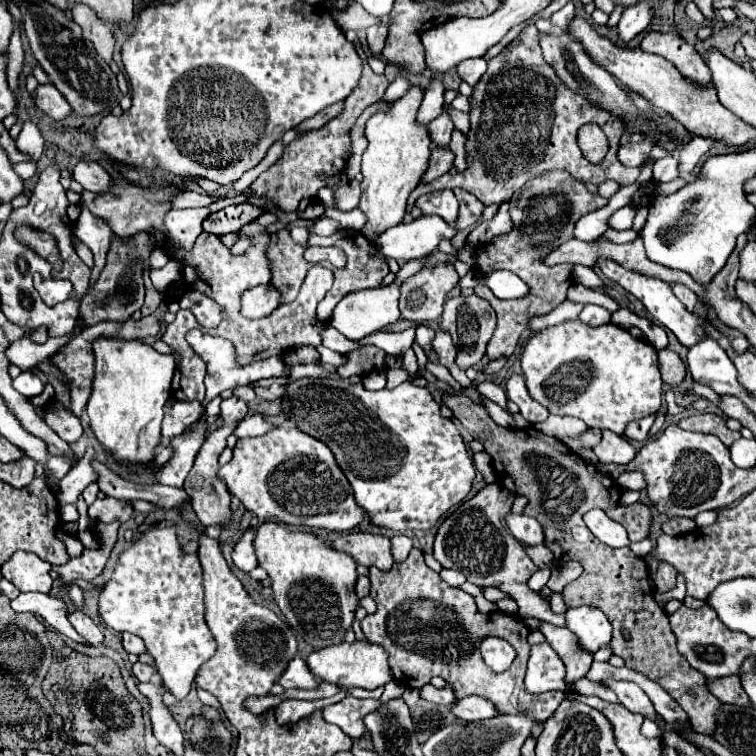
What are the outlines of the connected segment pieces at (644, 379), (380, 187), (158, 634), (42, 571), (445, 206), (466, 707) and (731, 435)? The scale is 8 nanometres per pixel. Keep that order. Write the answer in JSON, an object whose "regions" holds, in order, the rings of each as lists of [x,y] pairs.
{"regions":[[[[571,319],[545,327],[527,341],[521,369],[527,391],[551,415],[577,417],[589,427],[611,429],[617,435],[623,435],[629,421],[657,413],[663,401],[655,347],[615,323],[591,327]]],[[[413,85],[413,87],[409,87],[409,91],[403,97],[395,99],[385,111],[375,113],[367,121],[365,135],[369,139],[369,147],[363,153],[363,161],[361,161],[363,181],[361,181],[361,203],[359,203],[359,209],[367,215],[367,225],[361,231],[371,241],[375,241],[377,235],[383,233],[385,229],[389,229],[393,225],[399,225],[403,221],[405,207],[407,207],[407,197],[421,183],[421,177],[427,171],[429,157],[431,157],[431,145],[433,143],[431,143],[431,135],[429,135],[427,125],[419,125],[417,123],[417,111],[419,111],[421,101],[423,101],[423,87]]],[[[157,527],[143,533],[127,551],[117,559],[113,577],[99,593],[99,615],[107,627],[117,633],[139,635],[151,657],[155,659],[157,671],[163,677],[167,689],[181,701],[191,691],[197,669],[215,653],[217,643],[205,623],[205,601],[203,601],[203,579],[201,563],[197,553],[185,553],[177,541],[175,527]]],[[[17,551],[1,569],[3,569],[3,577],[23,593],[27,591],[49,593],[53,587],[53,579],[49,575],[51,563],[27,551]]],[[[443,189],[443,191],[429,193],[429,195],[421,195],[417,199],[417,207],[425,215],[439,215],[449,225],[455,227],[455,219],[457,219],[457,213],[459,213],[459,203],[457,203],[457,199],[455,199],[451,189]]],[[[463,697],[455,703],[453,713],[457,719],[461,721],[483,721],[483,719],[491,719],[495,715],[499,715],[499,711],[495,709],[495,705],[483,697]]],[[[711,413],[687,417],[687,419],[683,419],[679,423],[679,427],[681,429],[687,429],[687,431],[695,431],[695,433],[711,433],[711,435],[717,435],[727,447],[731,447],[737,439],[741,439],[741,433],[739,431],[727,429],[723,417],[711,415]]]]}

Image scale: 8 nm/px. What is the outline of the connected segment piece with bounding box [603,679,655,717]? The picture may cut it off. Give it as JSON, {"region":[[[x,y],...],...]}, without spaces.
{"region":[[[603,681],[603,685],[607,685],[609,689],[615,691],[615,695],[619,697],[619,701],[629,709],[629,711],[639,711],[645,717],[655,717],[655,709],[653,703],[649,701],[649,697],[643,693],[641,687],[637,687],[635,683],[629,681]]]}

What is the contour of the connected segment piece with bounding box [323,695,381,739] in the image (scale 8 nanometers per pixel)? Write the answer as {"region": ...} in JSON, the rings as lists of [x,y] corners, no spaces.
{"region":[[[347,695],[341,703],[329,705],[323,709],[323,719],[327,723],[335,723],[339,725],[347,735],[361,737],[365,727],[363,727],[363,715],[375,711],[375,707],[379,707],[381,701],[375,699],[355,699],[351,695]]]}

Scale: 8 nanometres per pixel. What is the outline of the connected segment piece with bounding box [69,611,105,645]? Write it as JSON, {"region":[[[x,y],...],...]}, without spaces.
{"region":[[[75,611],[75,613],[69,613],[69,621],[71,625],[77,629],[79,635],[83,635],[91,645],[99,645],[103,643],[103,631],[93,623],[92,619],[89,619],[87,615],[81,613],[81,611]]]}

